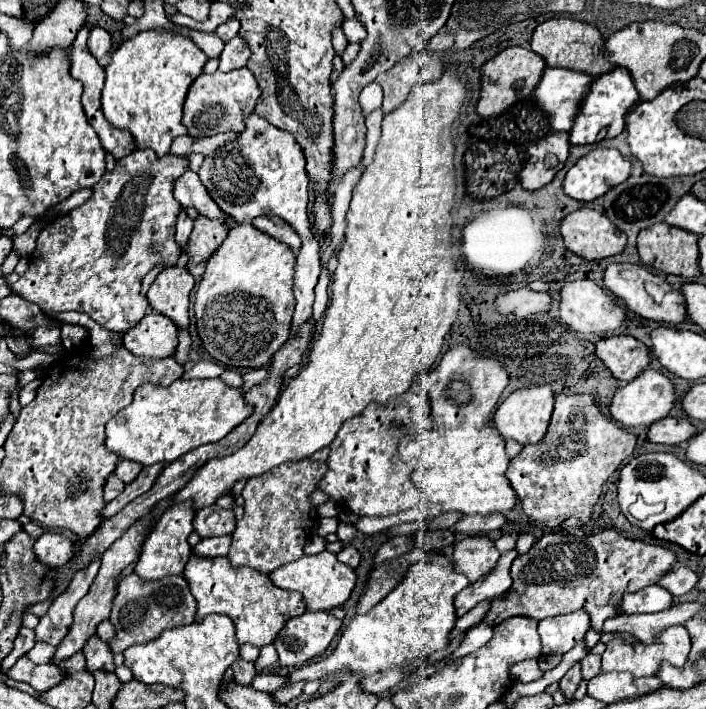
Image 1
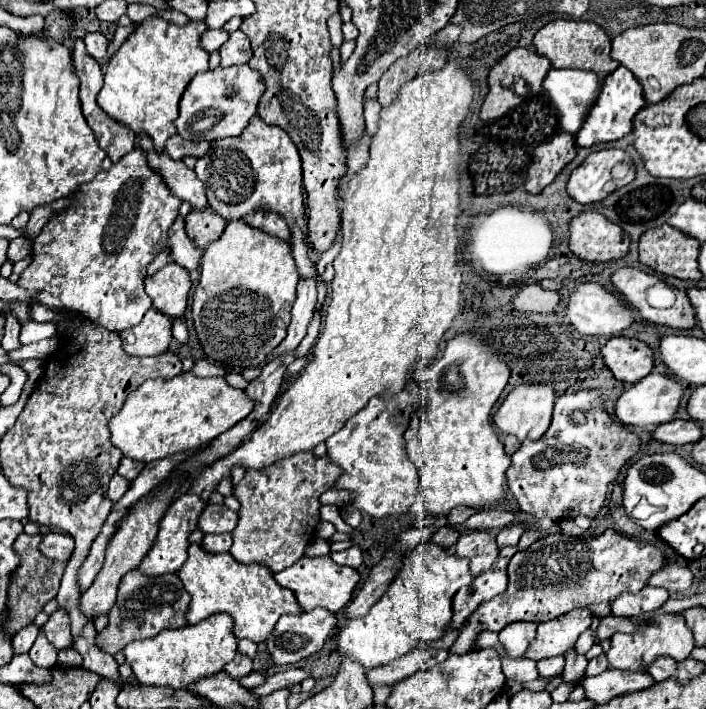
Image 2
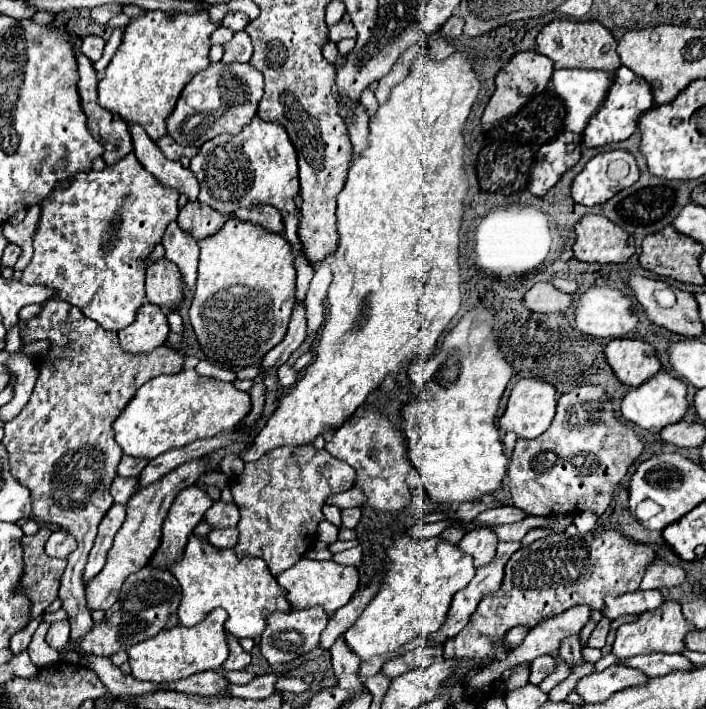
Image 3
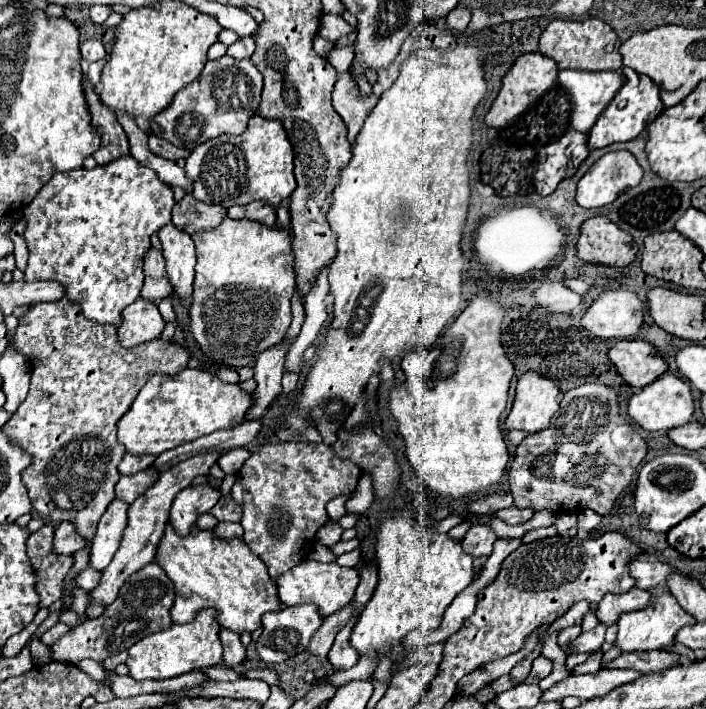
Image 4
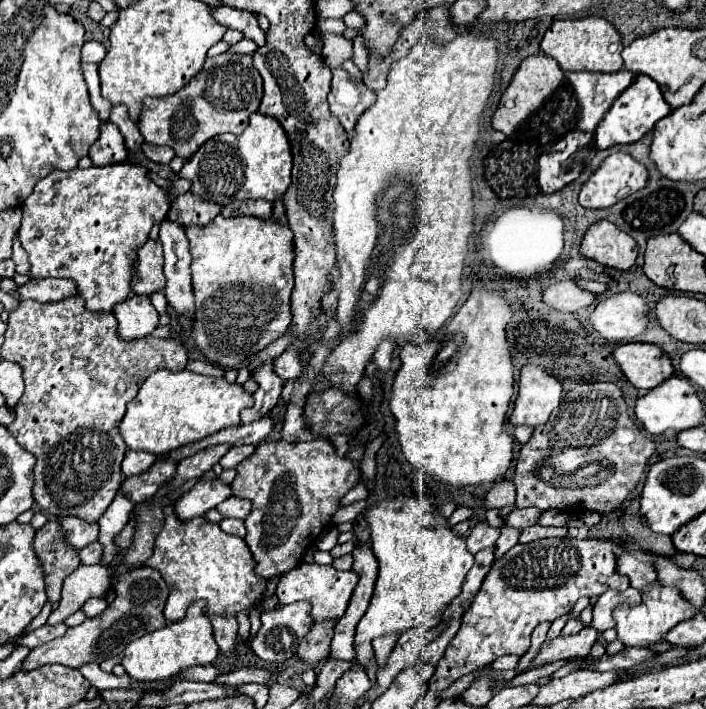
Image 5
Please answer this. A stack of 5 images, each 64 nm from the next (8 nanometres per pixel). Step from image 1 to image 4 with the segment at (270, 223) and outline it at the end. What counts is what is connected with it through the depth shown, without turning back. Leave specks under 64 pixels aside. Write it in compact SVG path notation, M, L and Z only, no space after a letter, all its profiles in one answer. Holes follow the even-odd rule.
M252 202L246 206L232 206L226 212L230 218L248 218L248 220L256 220L262 222L266 226L276 224L276 210L270 204L264 202Z

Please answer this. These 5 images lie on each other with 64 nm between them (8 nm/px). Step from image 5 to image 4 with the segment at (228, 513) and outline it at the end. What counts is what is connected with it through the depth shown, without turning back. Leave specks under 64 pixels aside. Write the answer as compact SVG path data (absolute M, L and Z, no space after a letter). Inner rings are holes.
M224 496L218 500L218 504L210 510L220 522L240 522L242 518L242 506L232 500L232 496Z

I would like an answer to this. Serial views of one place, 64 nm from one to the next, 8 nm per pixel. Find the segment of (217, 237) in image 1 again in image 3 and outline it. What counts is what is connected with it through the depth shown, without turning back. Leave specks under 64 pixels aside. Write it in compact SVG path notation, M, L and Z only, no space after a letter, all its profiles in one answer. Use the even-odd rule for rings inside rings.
M186 202L186 206L180 208L176 222L186 234L190 234L196 240L202 240L206 236L216 234L228 218L230 216L224 216L200 202Z

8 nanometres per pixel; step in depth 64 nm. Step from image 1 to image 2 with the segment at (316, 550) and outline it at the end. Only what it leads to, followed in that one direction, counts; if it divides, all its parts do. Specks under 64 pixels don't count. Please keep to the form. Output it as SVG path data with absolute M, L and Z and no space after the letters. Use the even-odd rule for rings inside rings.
M316 538L316 540L306 548L304 556L328 556L328 554L330 554L330 548L328 548L328 546L330 546L330 544L328 544L326 540Z

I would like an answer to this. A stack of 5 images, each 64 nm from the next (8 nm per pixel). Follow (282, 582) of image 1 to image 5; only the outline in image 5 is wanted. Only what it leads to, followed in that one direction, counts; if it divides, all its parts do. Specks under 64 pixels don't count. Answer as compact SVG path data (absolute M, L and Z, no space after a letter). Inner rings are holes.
M304 564L300 568L294 568L292 572L284 574L278 588L276 596L280 604L292 604L298 600L306 600L312 604L312 622L324 622L324 620L338 620L348 606L348 600L358 584L358 576L350 572L340 572L332 566L320 566L320 564Z

